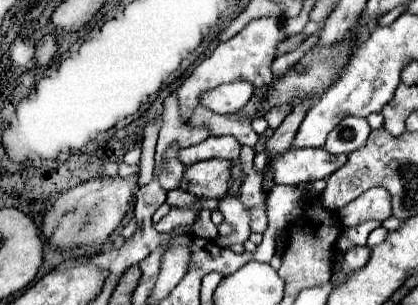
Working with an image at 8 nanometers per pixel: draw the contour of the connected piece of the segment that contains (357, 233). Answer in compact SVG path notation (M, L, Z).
M365 221L353 229L343 229L343 235L347 235L355 245L365 245L367 243L367 235L377 229L381 225L381 221Z

